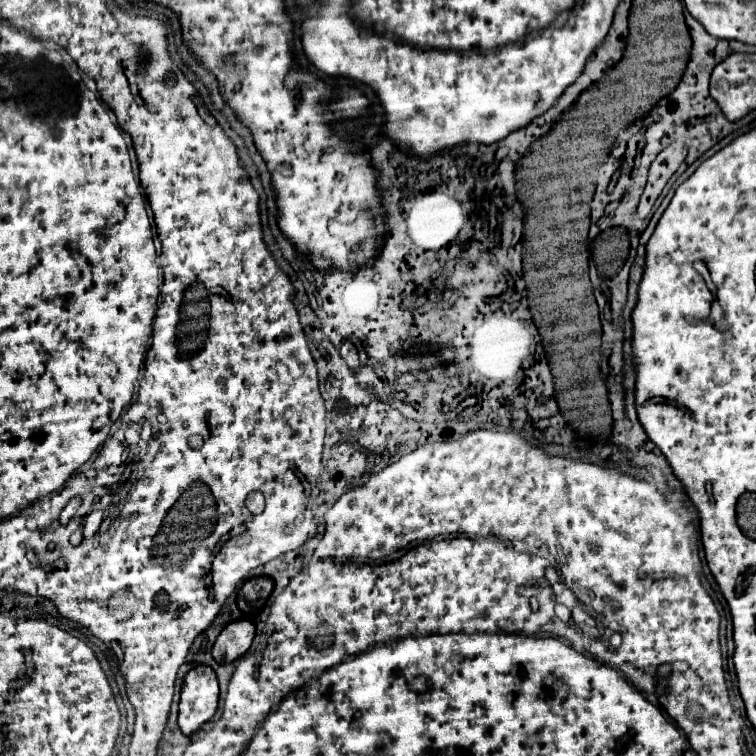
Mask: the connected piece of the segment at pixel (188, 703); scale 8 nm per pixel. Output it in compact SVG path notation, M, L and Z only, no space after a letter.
M196 666L184 676L178 726L184 734L196 732L218 708L218 680L210 666Z

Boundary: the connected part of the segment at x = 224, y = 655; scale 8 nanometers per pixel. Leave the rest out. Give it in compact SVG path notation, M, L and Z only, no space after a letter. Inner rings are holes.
M250 620L230 622L214 642L212 656L220 664L228 664L246 654L254 640L254 624Z

